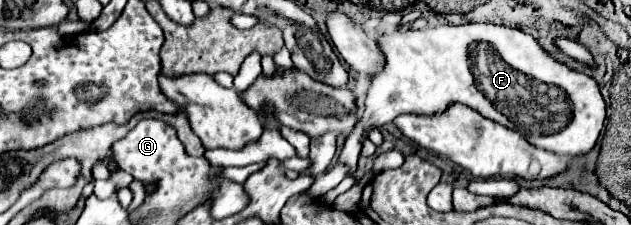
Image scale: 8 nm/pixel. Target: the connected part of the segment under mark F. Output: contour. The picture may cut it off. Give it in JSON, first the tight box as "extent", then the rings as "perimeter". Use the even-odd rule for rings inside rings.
{"extent":[340,23,606,175],"perimeter":[[[466,23],[466,25],[440,25],[440,27],[430,27],[430,29],[396,29],[394,33],[390,35],[378,35],[376,37],[376,43],[378,47],[382,49],[382,55],[384,55],[384,67],[374,73],[370,77],[370,87],[368,87],[368,95],[366,95],[366,111],[364,115],[358,119],[358,125],[352,129],[352,133],[346,137],[346,143],[344,143],[344,149],[342,149],[342,155],[340,155],[340,161],[350,165],[350,175],[354,173],[356,169],[356,161],[360,157],[360,149],[362,149],[362,141],[368,137],[368,131],[370,129],[376,129],[376,127],[382,127],[384,123],[390,123],[396,115],[400,113],[416,113],[416,115],[432,115],[432,113],[438,113],[438,111],[444,111],[448,107],[448,103],[452,101],[458,101],[458,103],[464,103],[476,111],[480,111],[484,117],[492,119],[492,121],[498,121],[500,125],[506,125],[510,129],[514,129],[514,119],[516,119],[516,125],[518,125],[518,131],[534,145],[534,147],[540,147],[540,149],[546,149],[546,151],[552,151],[552,153],[558,153],[558,155],[570,155],[570,157],[576,157],[576,155],[584,155],[588,153],[598,137],[600,137],[600,131],[604,127],[604,119],[606,119],[606,103],[600,95],[600,89],[596,85],[596,81],[584,73],[576,73],[572,69],[568,69],[566,65],[554,61],[536,41],[532,35],[526,35],[522,33],[520,29],[512,29],[512,27],[504,27],[504,25],[494,25],[494,23]]]}

